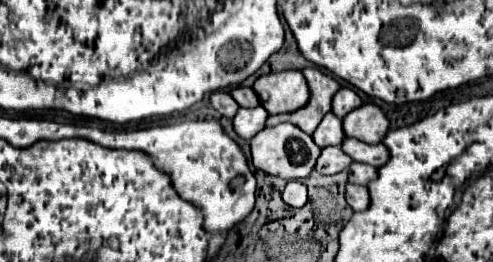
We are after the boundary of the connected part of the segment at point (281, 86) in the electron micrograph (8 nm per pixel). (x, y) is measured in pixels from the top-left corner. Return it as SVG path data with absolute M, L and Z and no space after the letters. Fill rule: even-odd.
M301 71L261 75L253 83L253 91L269 115L291 113L309 101L309 87Z

